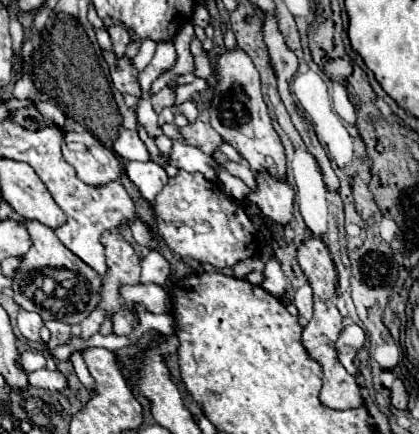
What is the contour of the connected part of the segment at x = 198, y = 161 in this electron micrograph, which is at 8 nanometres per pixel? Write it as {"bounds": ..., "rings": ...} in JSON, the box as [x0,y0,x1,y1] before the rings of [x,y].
{"bounds":[171,143,217,181],"rings":[[[175,143],[171,153],[171,165],[185,171],[199,171],[205,175],[207,181],[217,181],[217,171],[213,167],[213,157],[209,153],[203,153],[199,147]]]}

